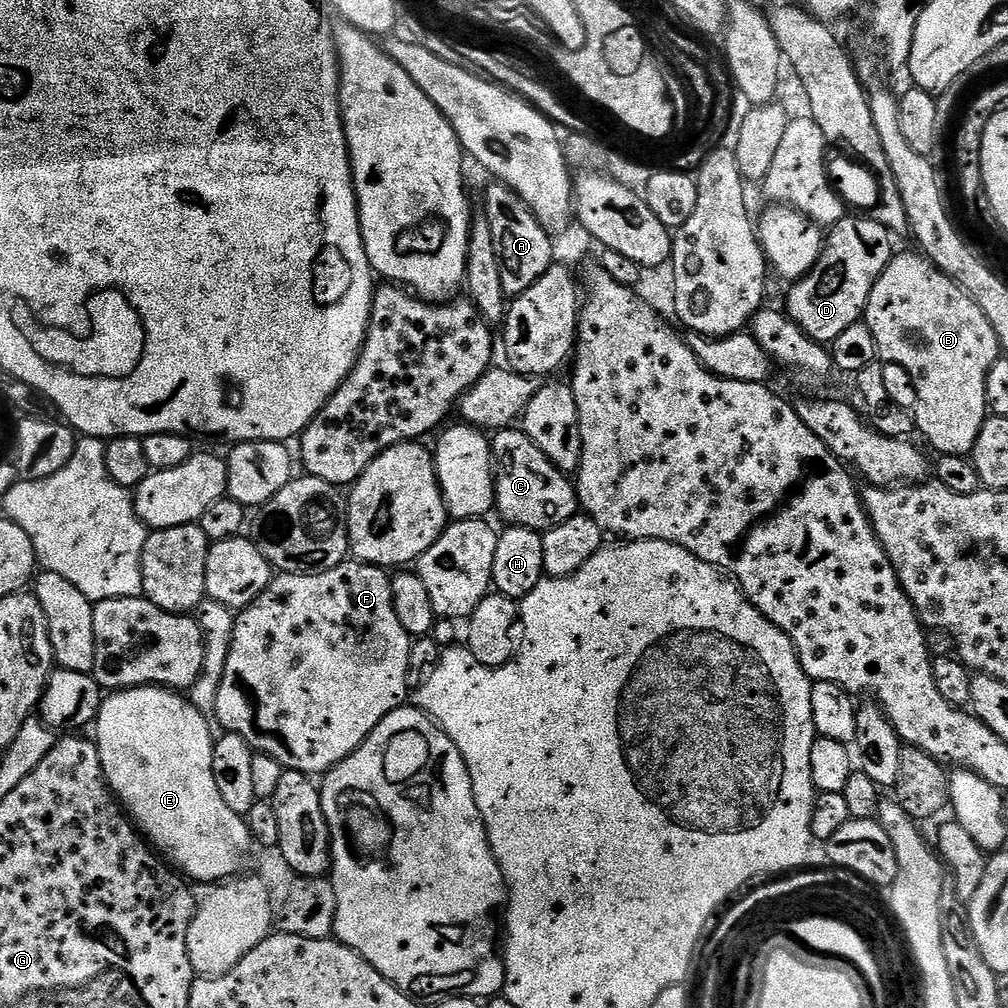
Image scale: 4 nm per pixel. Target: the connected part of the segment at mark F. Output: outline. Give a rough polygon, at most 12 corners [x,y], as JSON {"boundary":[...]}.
{"boundary":[[389,573],[280,574],[216,713],[323,774],[405,707]]}

